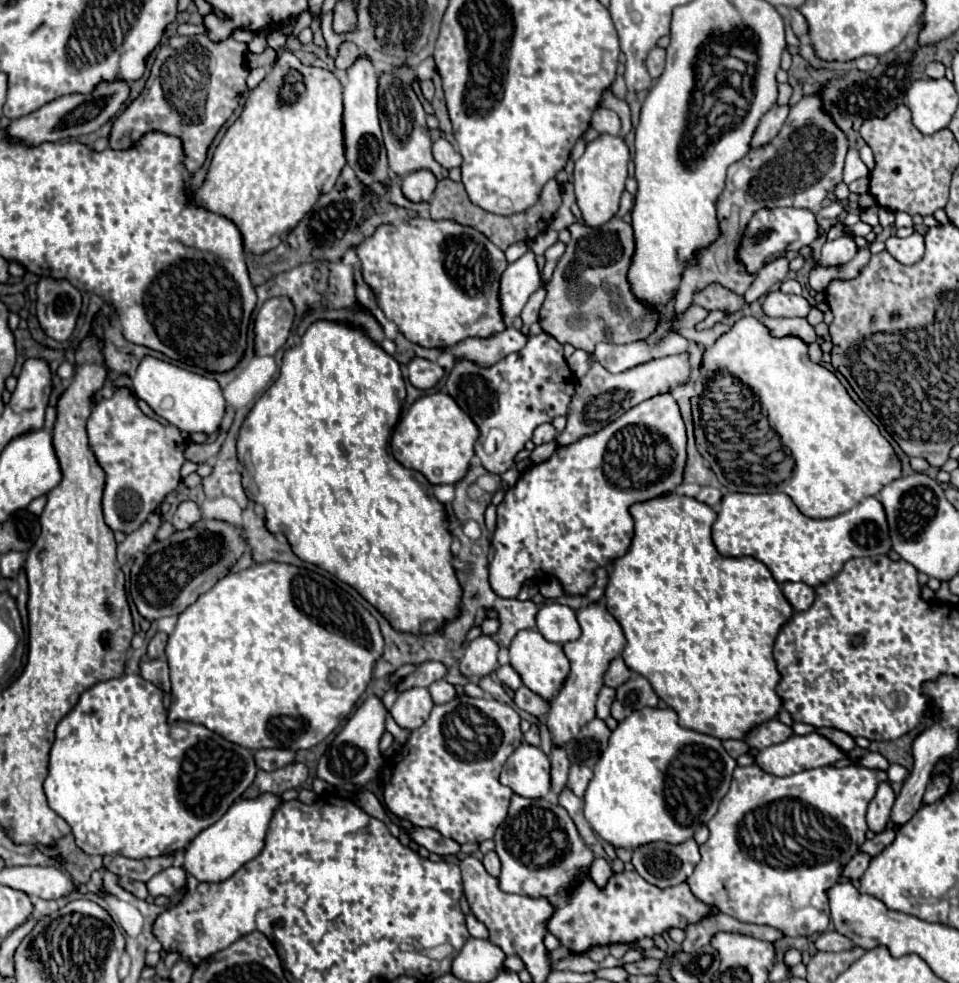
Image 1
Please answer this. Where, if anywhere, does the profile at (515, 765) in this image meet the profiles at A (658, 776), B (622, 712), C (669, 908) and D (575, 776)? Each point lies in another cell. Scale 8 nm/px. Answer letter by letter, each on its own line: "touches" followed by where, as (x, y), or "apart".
A: apart
B: apart
C: touches (530, 797)
D: apart

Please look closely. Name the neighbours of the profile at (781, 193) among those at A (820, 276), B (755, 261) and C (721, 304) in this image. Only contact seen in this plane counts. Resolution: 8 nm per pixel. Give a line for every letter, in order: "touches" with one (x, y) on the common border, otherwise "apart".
A: apart
B: touches (751, 219)
C: touches (719, 284)

